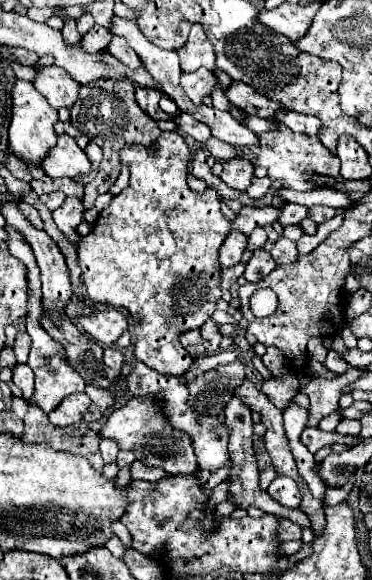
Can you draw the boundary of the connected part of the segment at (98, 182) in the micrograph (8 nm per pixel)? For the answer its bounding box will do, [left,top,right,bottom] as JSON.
[71,77,161,209]

